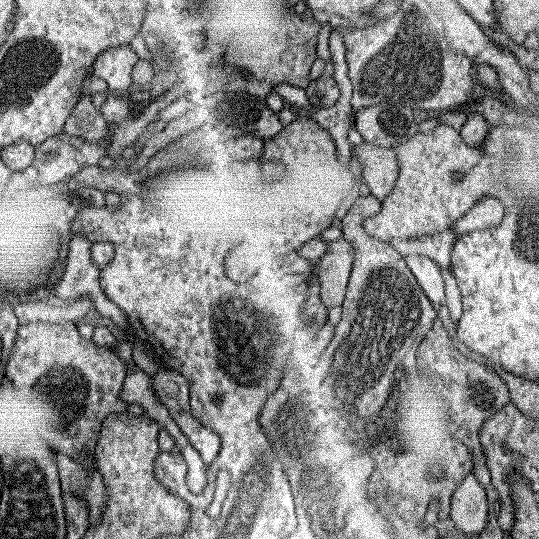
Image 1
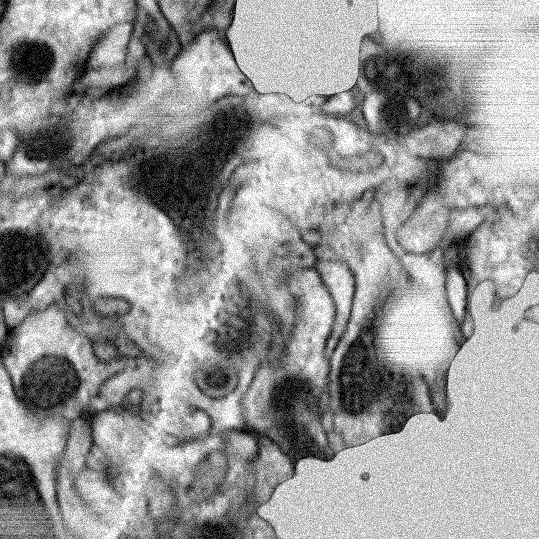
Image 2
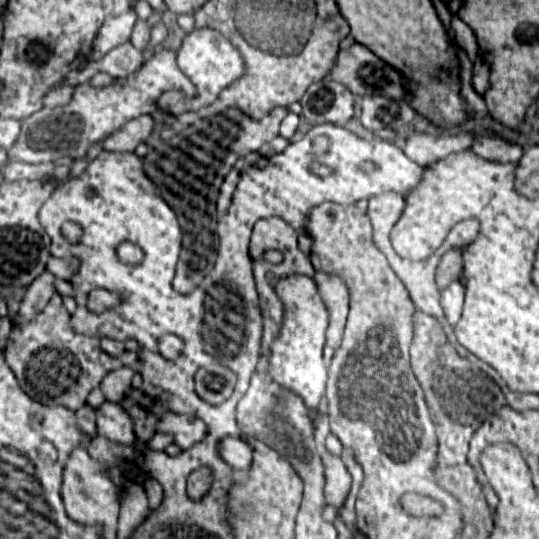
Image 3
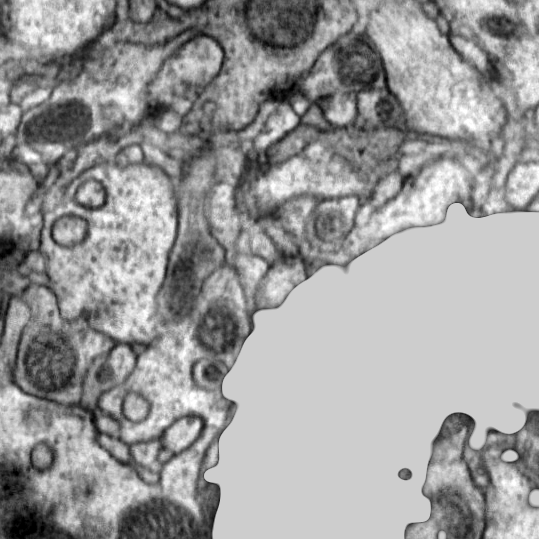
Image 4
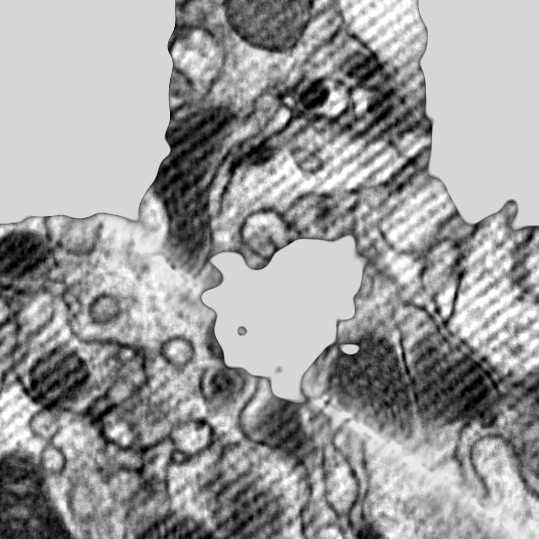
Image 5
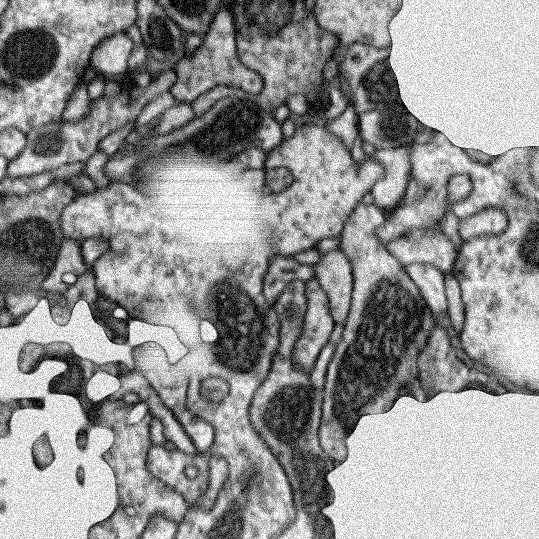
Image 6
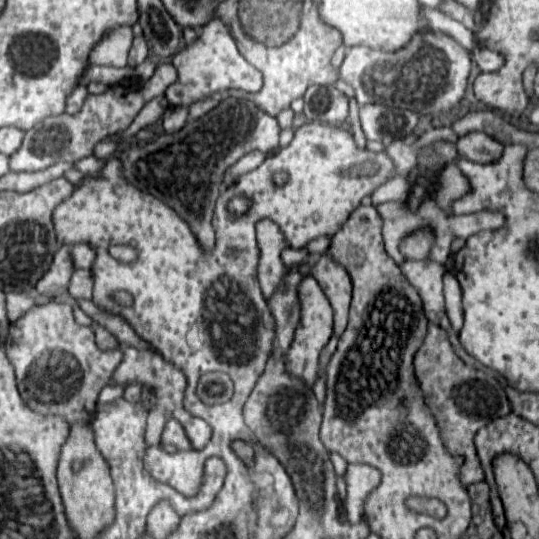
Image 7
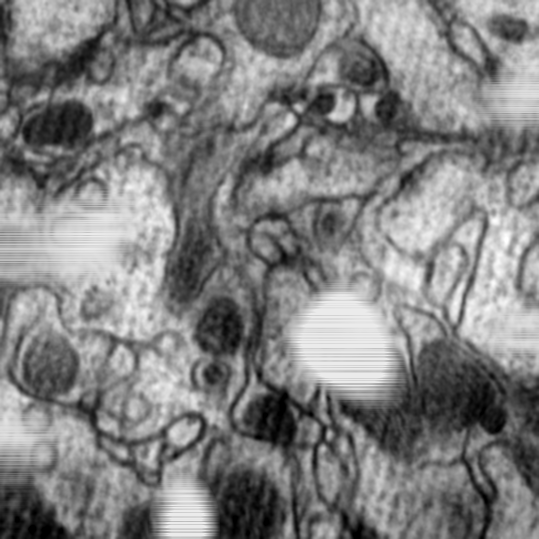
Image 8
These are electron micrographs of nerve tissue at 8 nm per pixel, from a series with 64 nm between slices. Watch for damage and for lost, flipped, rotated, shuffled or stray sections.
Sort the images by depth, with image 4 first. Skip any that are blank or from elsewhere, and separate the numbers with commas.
4, 8, 5, 3, 2, 7, 6, 1

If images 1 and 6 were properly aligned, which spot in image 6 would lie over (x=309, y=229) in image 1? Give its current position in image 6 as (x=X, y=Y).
(x=313, y=238)

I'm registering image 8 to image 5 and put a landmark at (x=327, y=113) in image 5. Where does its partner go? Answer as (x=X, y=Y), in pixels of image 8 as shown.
(x=335, y=119)

